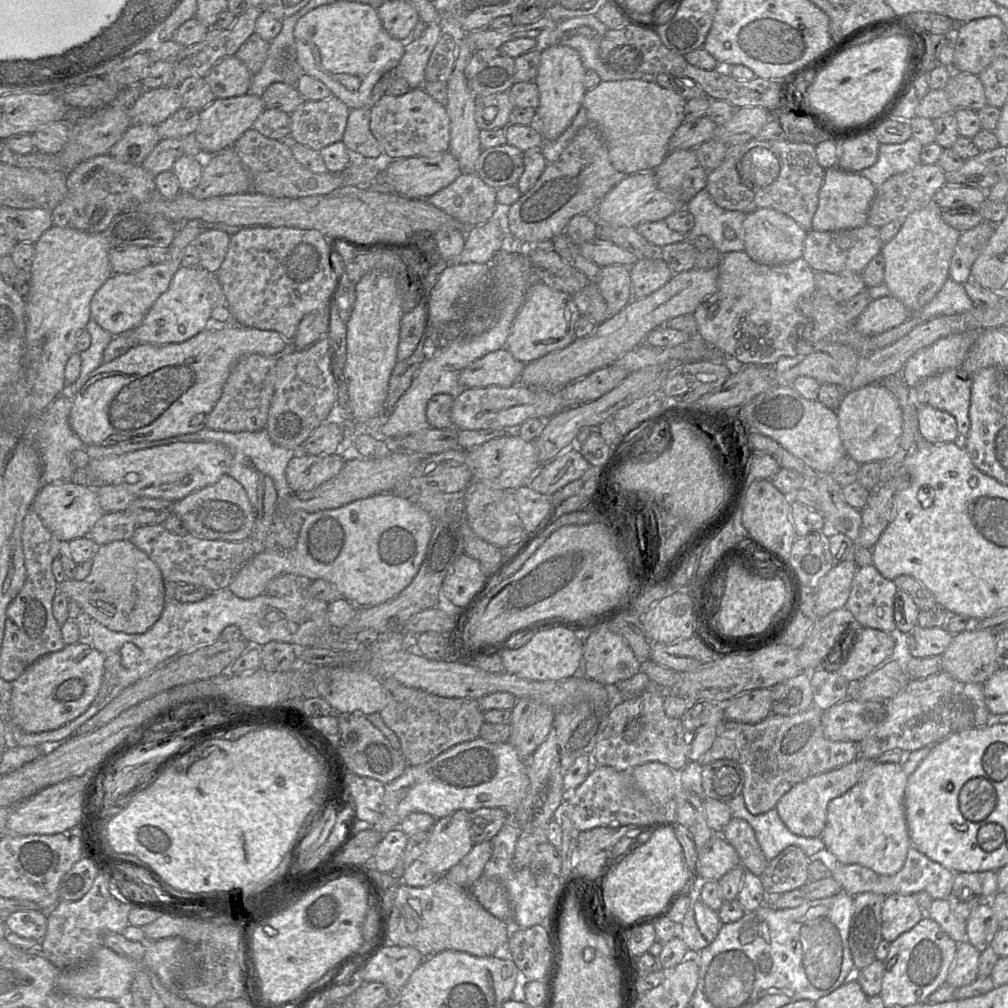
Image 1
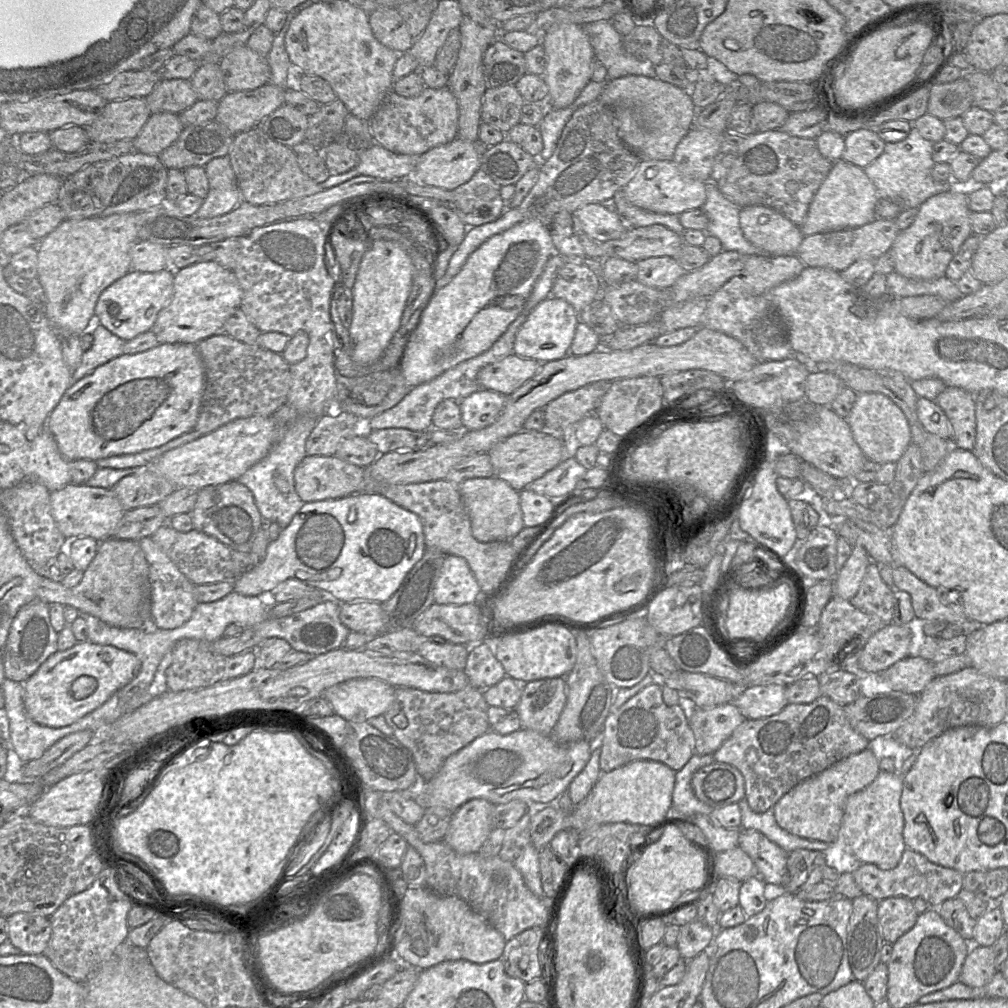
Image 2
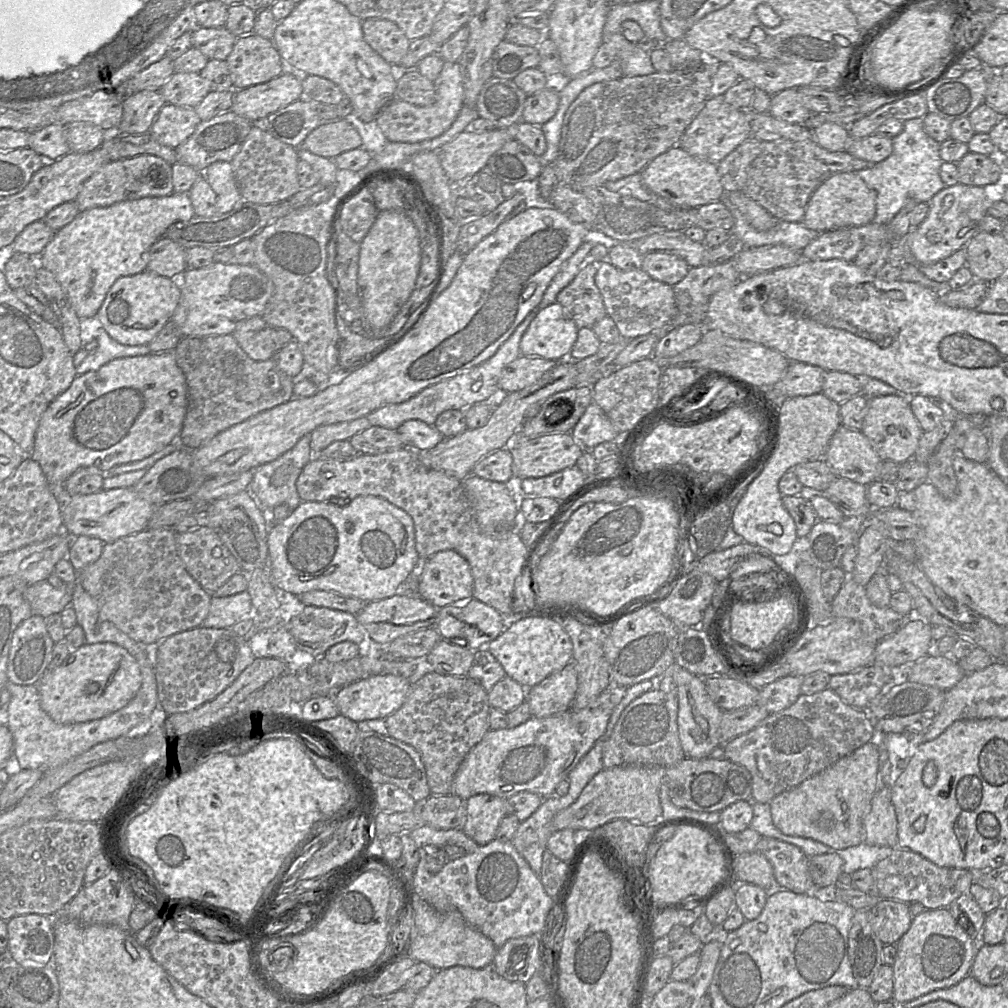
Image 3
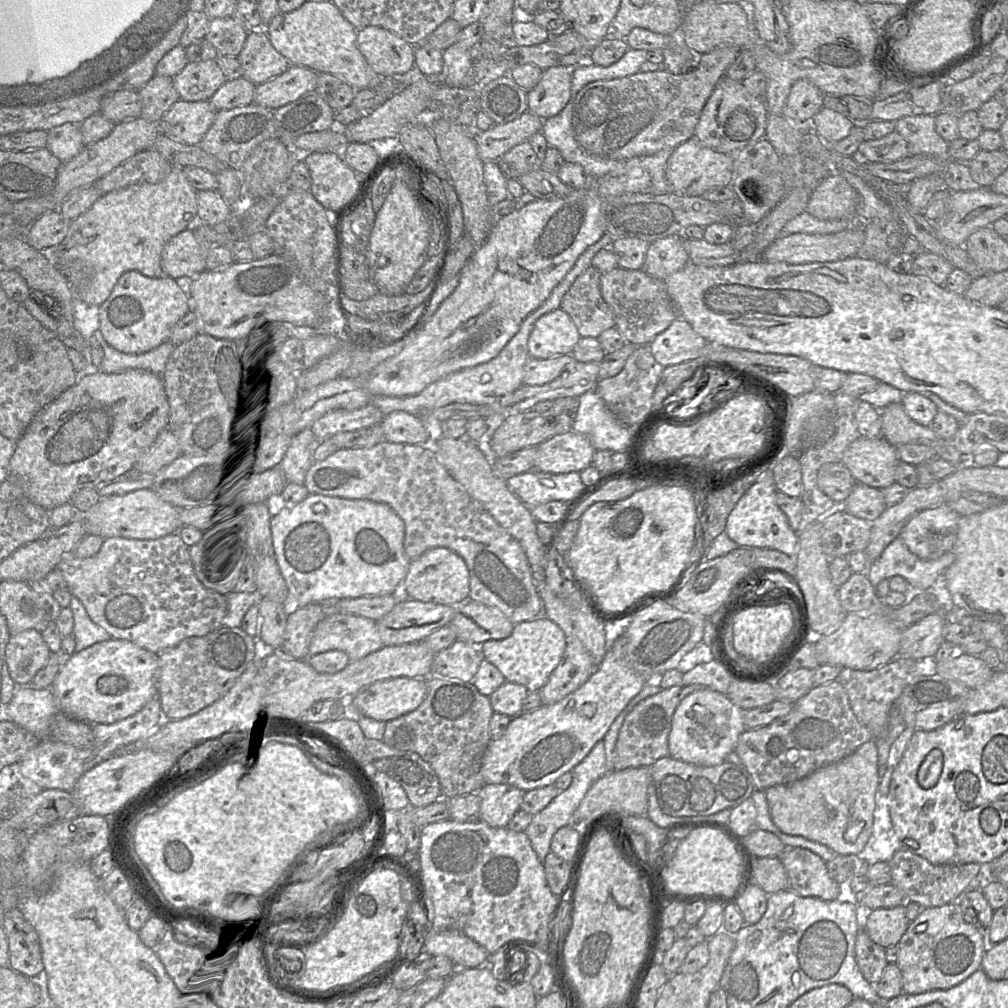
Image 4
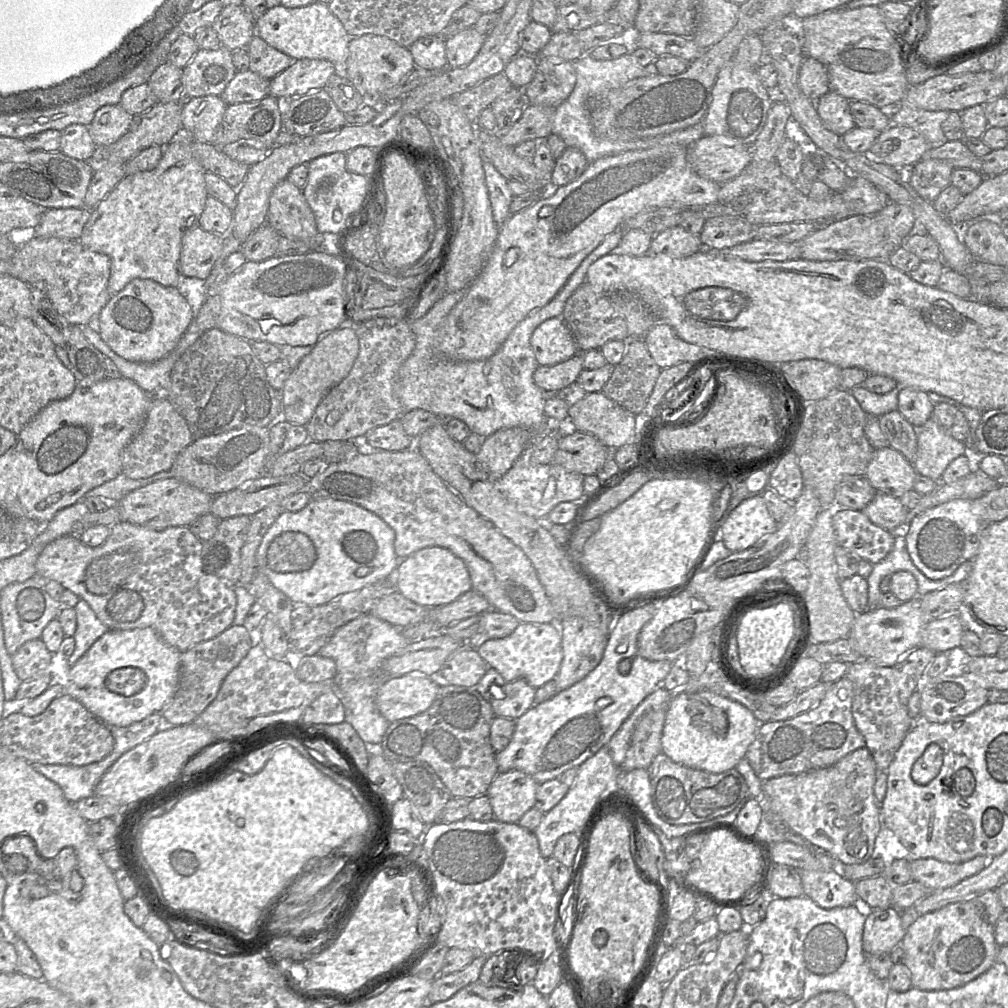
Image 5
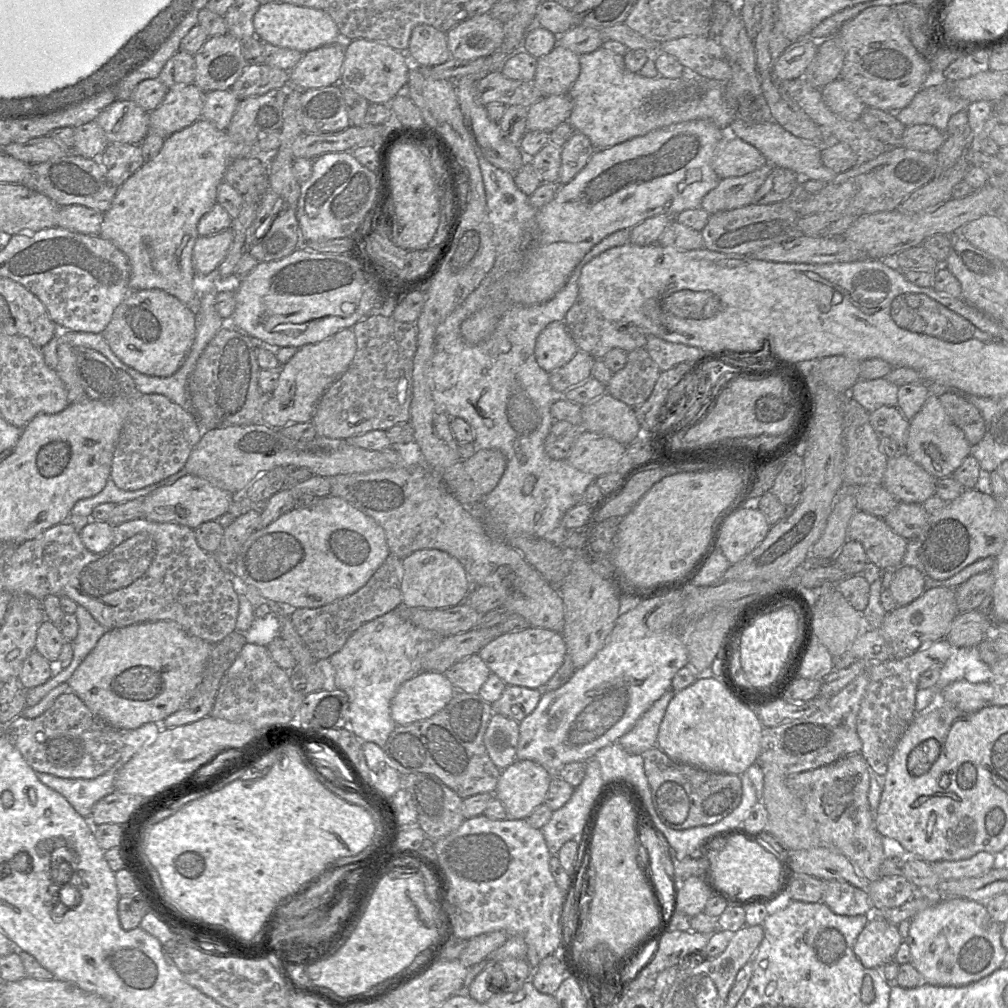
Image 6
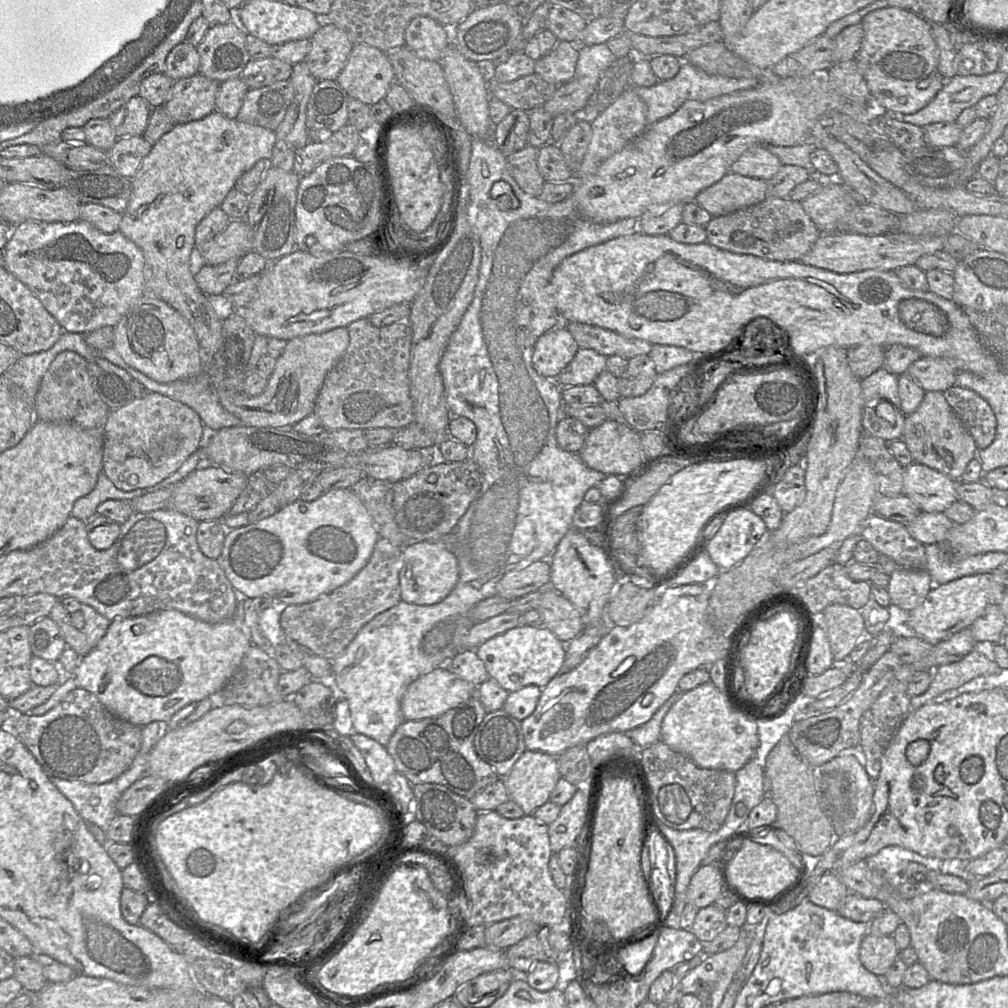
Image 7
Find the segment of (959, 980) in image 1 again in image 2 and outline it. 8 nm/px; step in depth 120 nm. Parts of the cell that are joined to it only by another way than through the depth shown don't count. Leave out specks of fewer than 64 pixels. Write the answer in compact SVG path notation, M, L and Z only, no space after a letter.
M971 945L959 980L971 988L983 988L992 980L997 971L991 947Z

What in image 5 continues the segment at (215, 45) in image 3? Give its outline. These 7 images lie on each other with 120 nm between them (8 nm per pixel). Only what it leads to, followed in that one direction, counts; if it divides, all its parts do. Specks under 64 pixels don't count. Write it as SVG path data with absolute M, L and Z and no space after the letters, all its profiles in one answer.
M242 4L223 7L211 26L221 45L231 51L246 48L255 35L255 21Z

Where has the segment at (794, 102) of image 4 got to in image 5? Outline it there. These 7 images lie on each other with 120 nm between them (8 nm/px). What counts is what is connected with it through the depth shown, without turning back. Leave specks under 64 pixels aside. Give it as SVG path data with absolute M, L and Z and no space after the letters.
M806 56L800 68L799 85L803 93L816 102L830 90L826 66L815 58Z

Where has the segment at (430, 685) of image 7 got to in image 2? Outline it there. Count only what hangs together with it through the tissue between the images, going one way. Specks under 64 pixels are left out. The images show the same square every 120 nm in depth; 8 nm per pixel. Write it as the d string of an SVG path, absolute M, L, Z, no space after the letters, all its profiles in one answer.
M376 678L352 679L328 688L323 697L335 714L360 723L387 711L395 699L395 687Z

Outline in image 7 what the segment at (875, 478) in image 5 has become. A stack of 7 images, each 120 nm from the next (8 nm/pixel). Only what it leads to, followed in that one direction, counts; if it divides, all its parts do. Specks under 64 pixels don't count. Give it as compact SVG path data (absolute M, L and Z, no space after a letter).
M912 462L904 467L903 494L909 497L920 511L944 512L946 508L958 500L956 484L957 480L921 463Z

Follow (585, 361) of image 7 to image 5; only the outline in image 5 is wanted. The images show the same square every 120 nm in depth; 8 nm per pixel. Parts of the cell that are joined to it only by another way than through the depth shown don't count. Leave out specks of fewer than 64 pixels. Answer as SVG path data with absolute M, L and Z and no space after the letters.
M578 352L570 359L556 365L539 365L533 378L536 385L547 395L555 395L561 389L576 382L583 369L582 356Z

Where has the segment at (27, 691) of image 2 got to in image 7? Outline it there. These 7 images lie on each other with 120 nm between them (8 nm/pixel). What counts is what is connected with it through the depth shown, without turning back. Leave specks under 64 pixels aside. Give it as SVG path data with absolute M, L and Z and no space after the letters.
M168 609L168 610L158 610L158 611L154 611L152 613L146 614L146 615L141 615L141 616L135 616L135 617L126 617L126 618L119 618L119 619L115 619L114 621L111 622L110 626L108 627L105 635L103 636L103 638L98 642L98 644L84 657L82 657L79 661L79 664L74 672L73 677L76 679L77 684L79 687L88 690L89 692L93 693L98 700L102 703L102 705L112 714L114 714L115 716L126 720L134 725L137 726L145 726L153 721L159 721L159 722L167 722L171 719L171 717L178 712L179 710L181 710L182 708L184 708L185 706L193 703L193 702L197 702L200 701L206 697L209 696L216 696L217 693L224 687L224 685L227 683L227 681L231 678L231 676L234 674L234 672L237 670L237 668L239 667L241 660L244 656L244 654L247 652L247 650L249 649L249 647L251 646L251 641L244 629L244 620L243 620L243 625L237 625L232 619L227 620L227 621L223 621L220 623L216 623L216 624L210 624L210 623L206 623L203 622L201 620L198 620L192 616L189 616L179 610L175 610L175 609Z

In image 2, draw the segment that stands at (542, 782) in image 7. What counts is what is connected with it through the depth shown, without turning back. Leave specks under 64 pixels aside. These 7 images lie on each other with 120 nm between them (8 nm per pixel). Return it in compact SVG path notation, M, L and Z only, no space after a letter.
M482 798L467 801L453 812L443 840L460 854L477 853L493 829L494 806Z

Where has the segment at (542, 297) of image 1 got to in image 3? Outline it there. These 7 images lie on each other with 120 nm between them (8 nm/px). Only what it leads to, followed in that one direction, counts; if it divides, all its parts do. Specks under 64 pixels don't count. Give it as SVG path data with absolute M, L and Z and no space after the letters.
M557 301L540 310L520 341L520 353L553 361L566 360L577 340L575 321Z

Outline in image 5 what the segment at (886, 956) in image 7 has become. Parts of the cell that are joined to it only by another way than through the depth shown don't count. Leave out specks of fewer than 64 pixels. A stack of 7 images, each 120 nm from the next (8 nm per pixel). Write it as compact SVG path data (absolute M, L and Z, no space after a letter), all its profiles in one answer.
M894 907L872 909L864 923L863 951L873 955L889 954L895 946L901 945L905 932L900 910Z

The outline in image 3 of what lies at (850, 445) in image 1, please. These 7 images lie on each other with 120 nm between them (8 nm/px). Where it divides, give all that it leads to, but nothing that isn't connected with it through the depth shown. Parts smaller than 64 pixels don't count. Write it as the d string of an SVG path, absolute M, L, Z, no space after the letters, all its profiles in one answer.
M902 394L868 399L867 410L860 431L868 438L882 460L891 460L898 464L913 458L918 441L924 433L909 406L909 397Z

